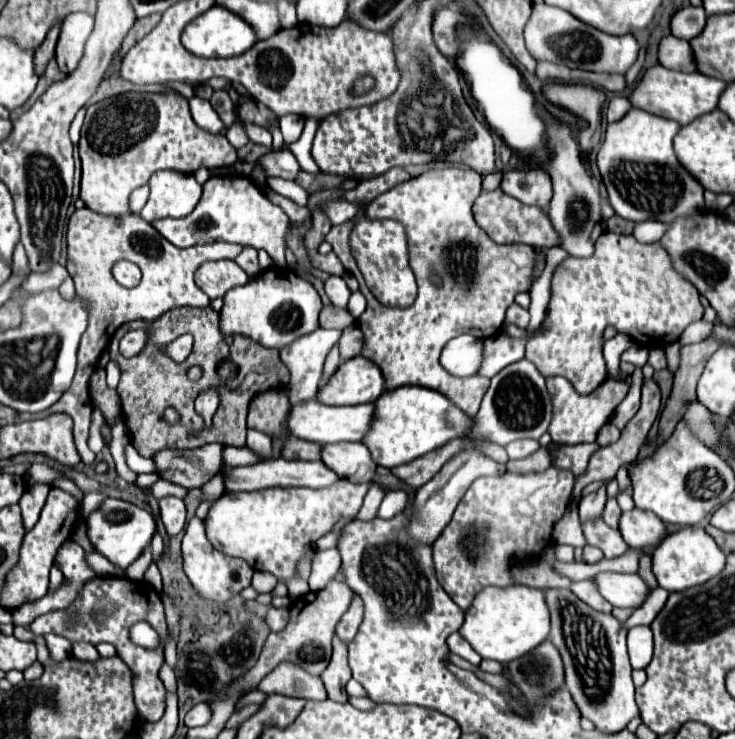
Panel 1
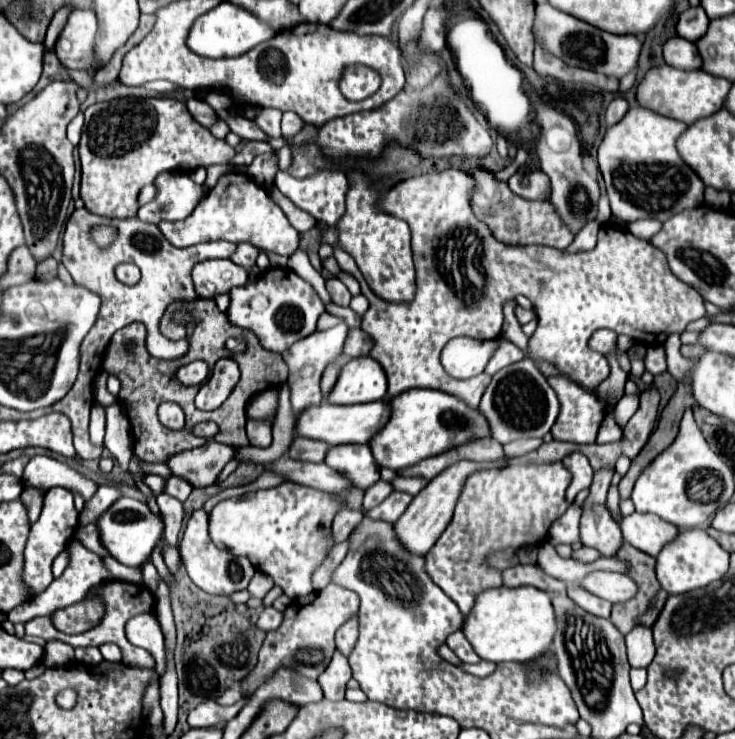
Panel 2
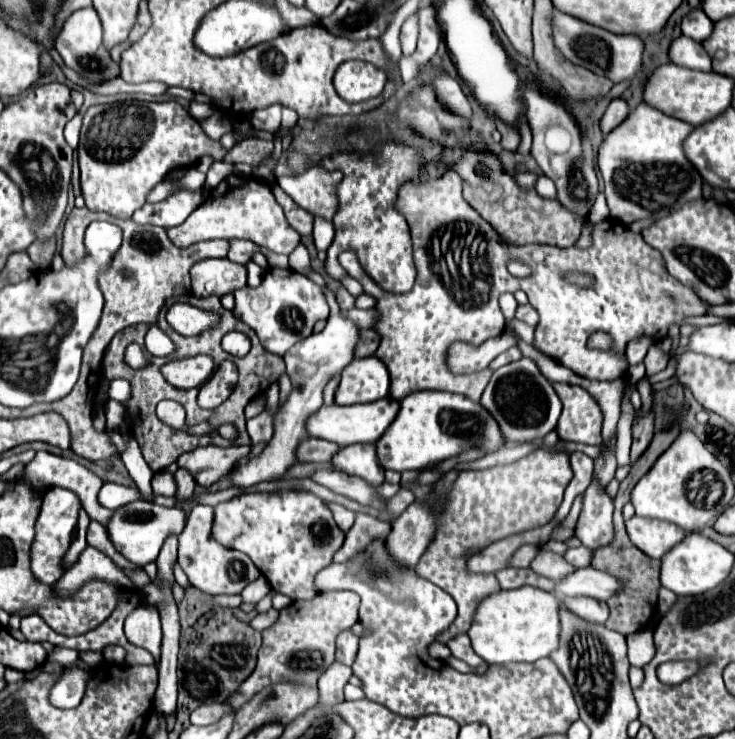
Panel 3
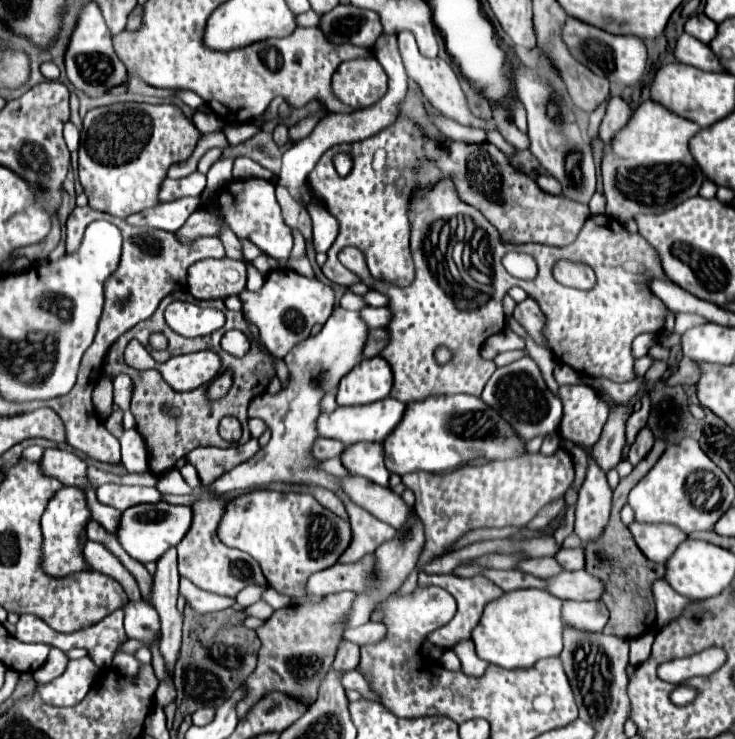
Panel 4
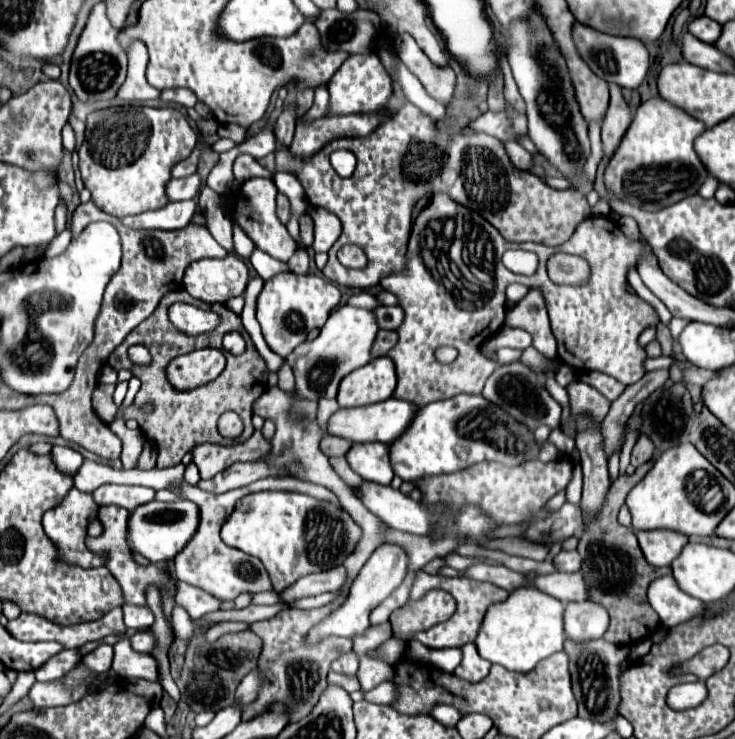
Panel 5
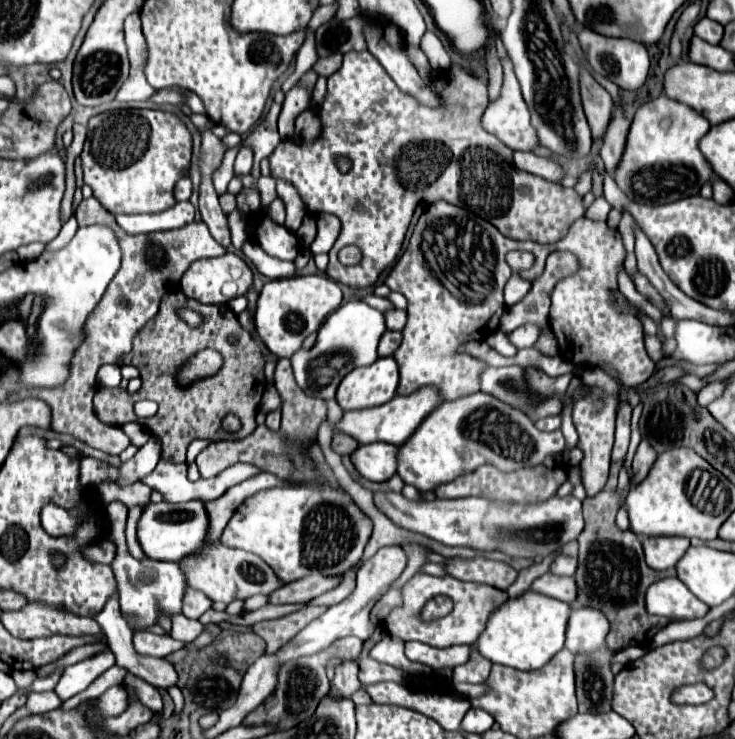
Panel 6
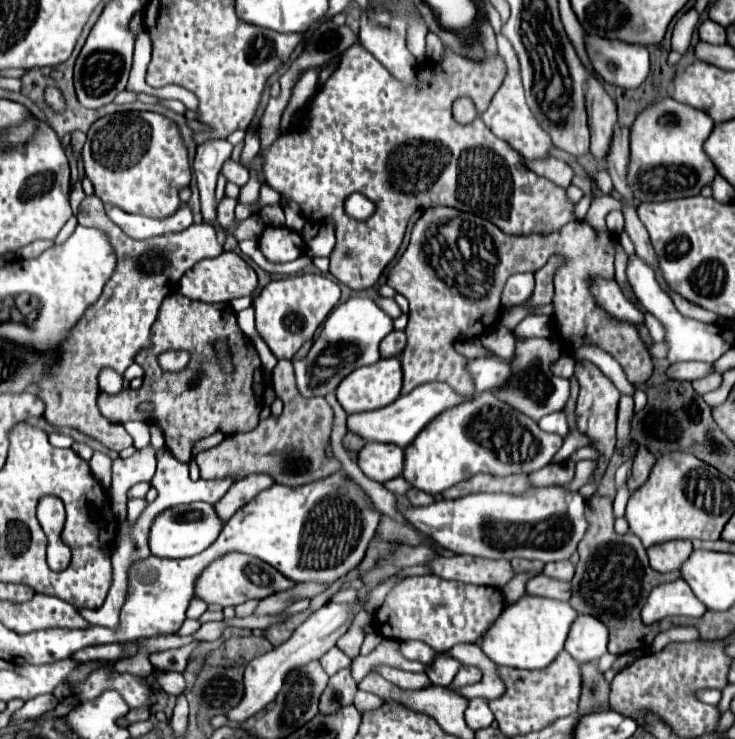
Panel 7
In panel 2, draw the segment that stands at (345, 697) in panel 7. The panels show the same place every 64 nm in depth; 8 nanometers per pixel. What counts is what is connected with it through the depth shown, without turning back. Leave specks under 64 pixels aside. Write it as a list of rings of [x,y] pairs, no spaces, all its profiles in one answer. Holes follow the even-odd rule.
[[[354,614],[346,624],[342,624],[342,628],[338,628],[336,632],[336,648],[348,656],[354,648],[358,640],[358,614]]]

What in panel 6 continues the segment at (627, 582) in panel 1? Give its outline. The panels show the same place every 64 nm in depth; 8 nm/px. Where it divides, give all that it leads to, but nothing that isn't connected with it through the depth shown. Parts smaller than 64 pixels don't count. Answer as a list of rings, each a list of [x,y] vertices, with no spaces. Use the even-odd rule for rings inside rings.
[[[546,572],[544,576],[536,578],[532,582],[532,590],[562,600],[566,604],[574,602],[574,596],[578,596],[578,586],[574,584],[574,578],[566,578],[566,576],[554,576],[550,572]]]

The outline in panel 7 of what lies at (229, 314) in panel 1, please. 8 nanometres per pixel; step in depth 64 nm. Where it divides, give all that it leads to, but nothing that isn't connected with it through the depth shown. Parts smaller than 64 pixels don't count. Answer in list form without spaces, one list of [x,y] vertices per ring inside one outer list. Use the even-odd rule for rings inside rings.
[[[302,274],[274,280],[264,286],[252,302],[256,310],[256,330],[278,360],[290,360],[298,352],[298,348],[314,336],[314,332],[338,302],[340,286],[322,274]]]

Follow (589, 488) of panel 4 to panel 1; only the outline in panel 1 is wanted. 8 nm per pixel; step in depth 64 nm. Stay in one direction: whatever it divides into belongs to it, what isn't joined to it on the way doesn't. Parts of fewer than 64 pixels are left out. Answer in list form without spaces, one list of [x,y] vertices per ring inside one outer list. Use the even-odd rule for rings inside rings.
[[[604,520],[586,522],[582,526],[582,530],[584,530],[584,536],[586,536],[588,544],[598,546],[608,560],[616,558],[616,556],[622,556],[628,550],[628,544],[622,540],[620,532],[612,530],[610,526],[606,526]]]

